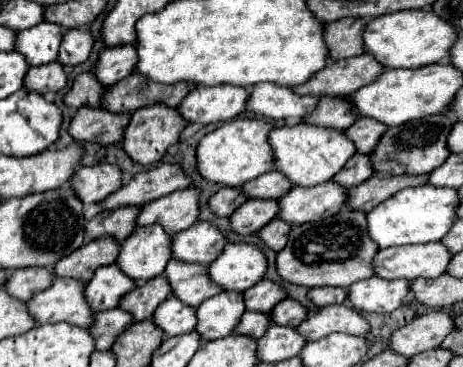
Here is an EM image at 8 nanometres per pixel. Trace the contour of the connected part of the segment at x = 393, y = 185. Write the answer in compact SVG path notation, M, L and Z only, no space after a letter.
M392 175L392 177L370 177L358 187L350 187L350 199L348 207L350 209L364 209L366 213L374 209L376 205L384 203L388 197L394 193L406 189L406 187L418 187L426 185L430 175Z

